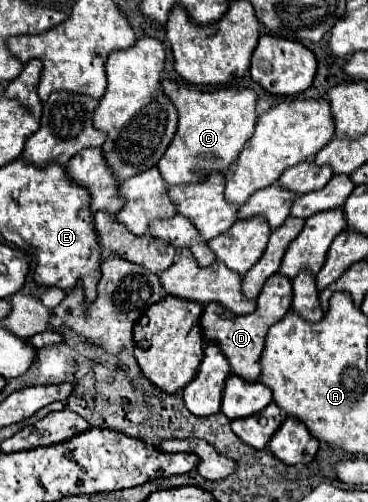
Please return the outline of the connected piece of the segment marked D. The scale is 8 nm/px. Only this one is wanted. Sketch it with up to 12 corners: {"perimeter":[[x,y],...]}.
{"perimeter":[[292,279],[264,283],[250,315],[208,303],[206,341],[232,373],[256,381],[268,327],[288,313]]}

